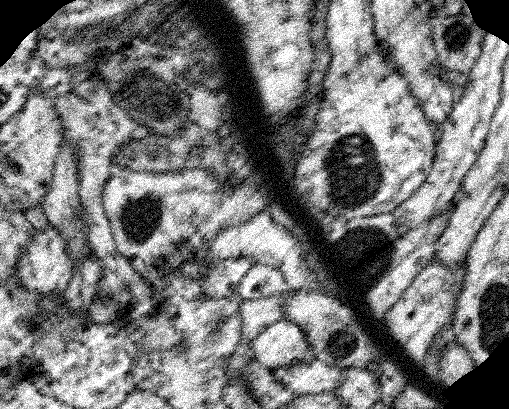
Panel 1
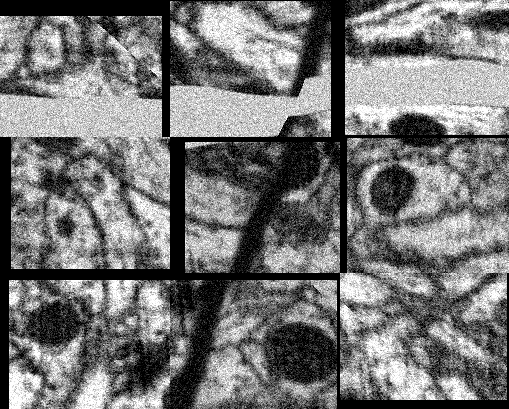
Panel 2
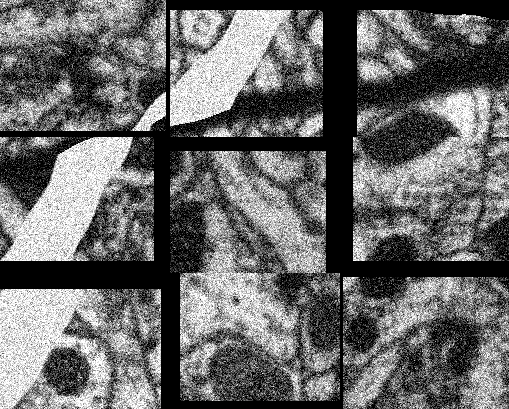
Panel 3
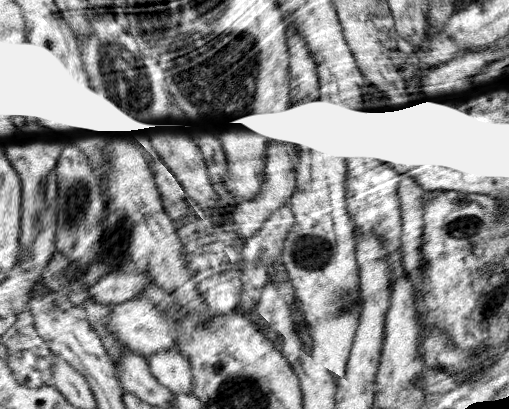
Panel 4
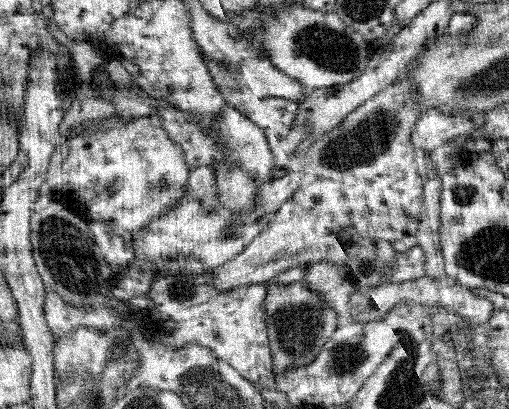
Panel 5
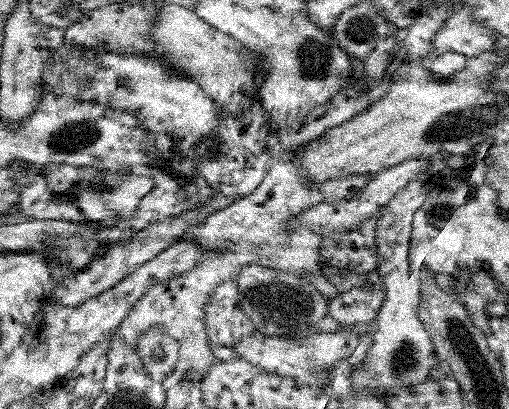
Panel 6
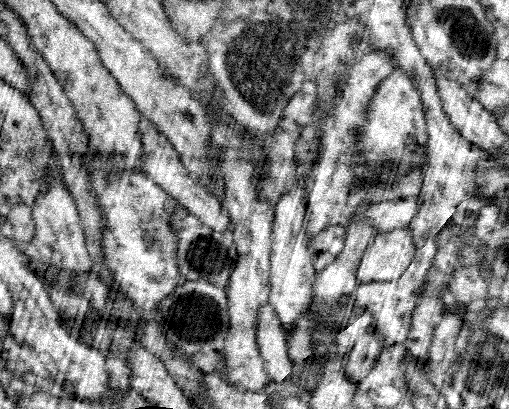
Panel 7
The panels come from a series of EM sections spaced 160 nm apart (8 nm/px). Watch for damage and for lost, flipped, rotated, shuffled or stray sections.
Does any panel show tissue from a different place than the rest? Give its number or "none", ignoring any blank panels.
none

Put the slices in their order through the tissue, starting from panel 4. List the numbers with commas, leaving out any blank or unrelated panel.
4, 7, 1, 3, 5, 6, 2

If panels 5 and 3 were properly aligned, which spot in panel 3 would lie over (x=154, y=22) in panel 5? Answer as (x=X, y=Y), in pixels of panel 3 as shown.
(x=141, y=16)

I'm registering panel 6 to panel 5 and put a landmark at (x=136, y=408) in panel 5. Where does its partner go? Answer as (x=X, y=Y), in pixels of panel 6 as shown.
(x=122, y=401)

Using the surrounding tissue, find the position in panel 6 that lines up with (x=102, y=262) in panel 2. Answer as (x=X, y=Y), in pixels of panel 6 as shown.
(x=405, y=253)

